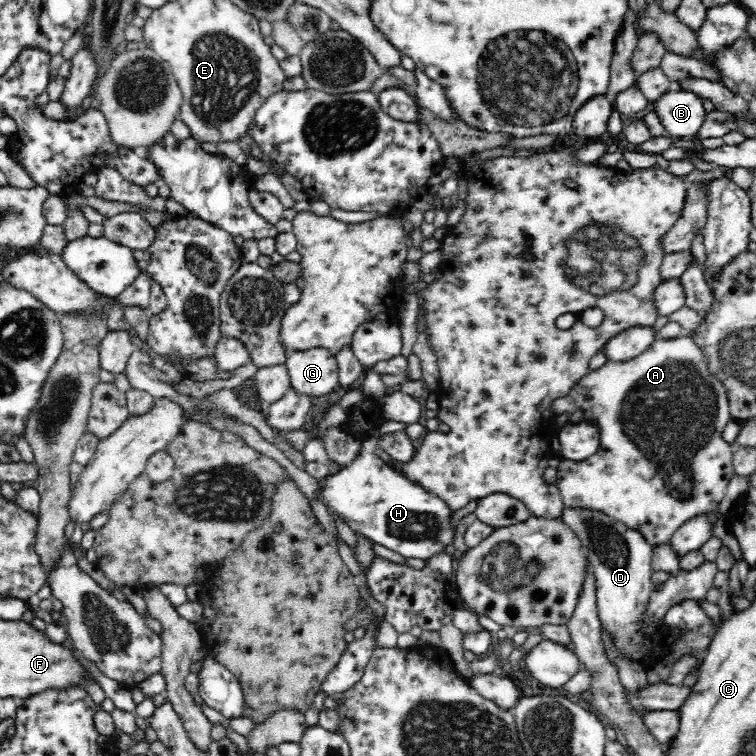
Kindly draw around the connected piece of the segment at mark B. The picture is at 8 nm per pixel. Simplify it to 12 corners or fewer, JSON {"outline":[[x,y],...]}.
{"outline":[[679,86],[652,103],[670,137],[695,135],[704,100]]}

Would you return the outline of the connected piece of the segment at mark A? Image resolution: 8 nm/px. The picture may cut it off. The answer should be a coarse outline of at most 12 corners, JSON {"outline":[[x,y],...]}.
{"outline":[[689,335],[554,399],[601,446],[566,508],[668,543],[732,471],[725,382]]}

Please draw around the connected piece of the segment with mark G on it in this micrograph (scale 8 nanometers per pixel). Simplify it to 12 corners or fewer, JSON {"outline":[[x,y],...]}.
{"outline":[[325,348],[288,352],[290,388],[322,398],[339,385]]}

